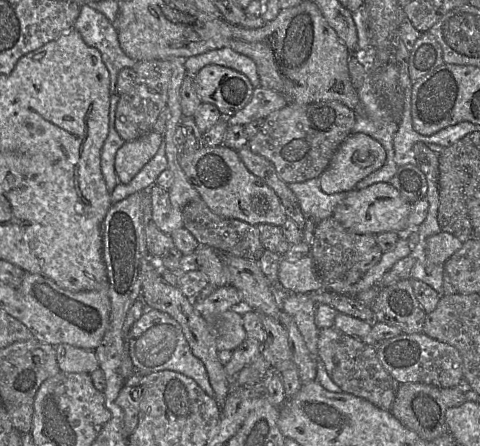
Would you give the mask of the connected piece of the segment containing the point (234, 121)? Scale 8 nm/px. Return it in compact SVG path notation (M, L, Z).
M259 86L254 88L249 103L233 116L226 119L229 126L246 125L259 118L266 118L271 113L285 107L286 99L278 92Z

